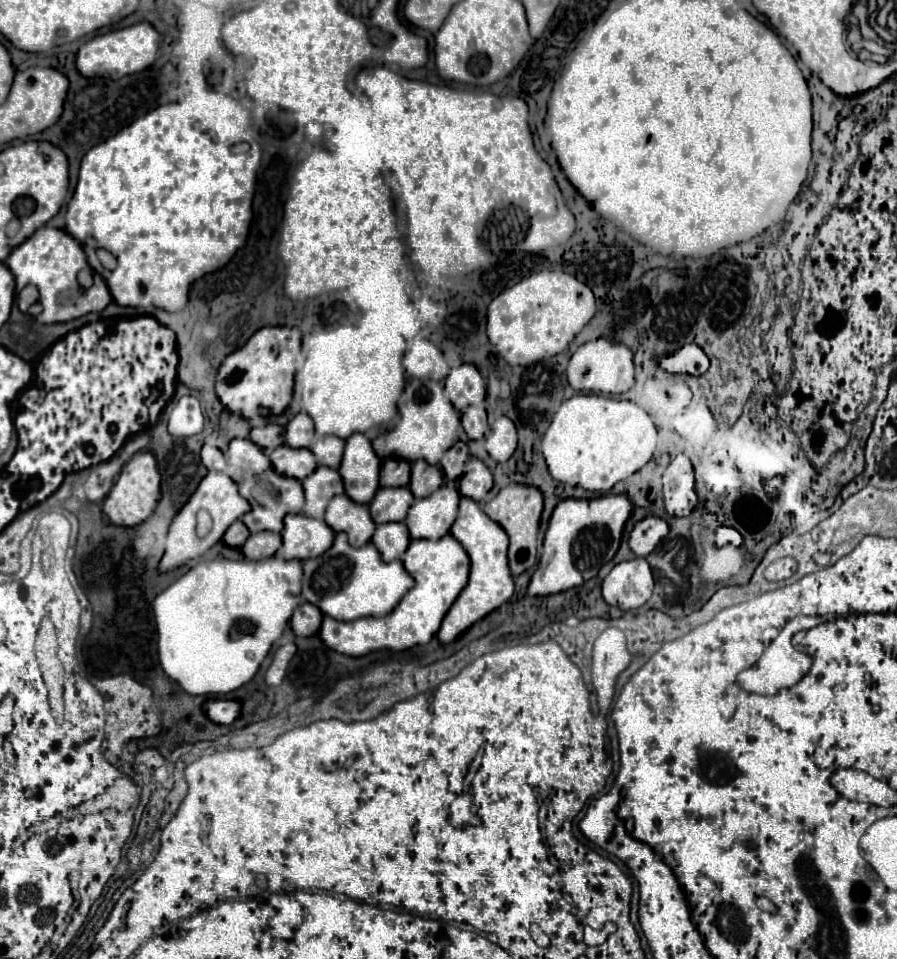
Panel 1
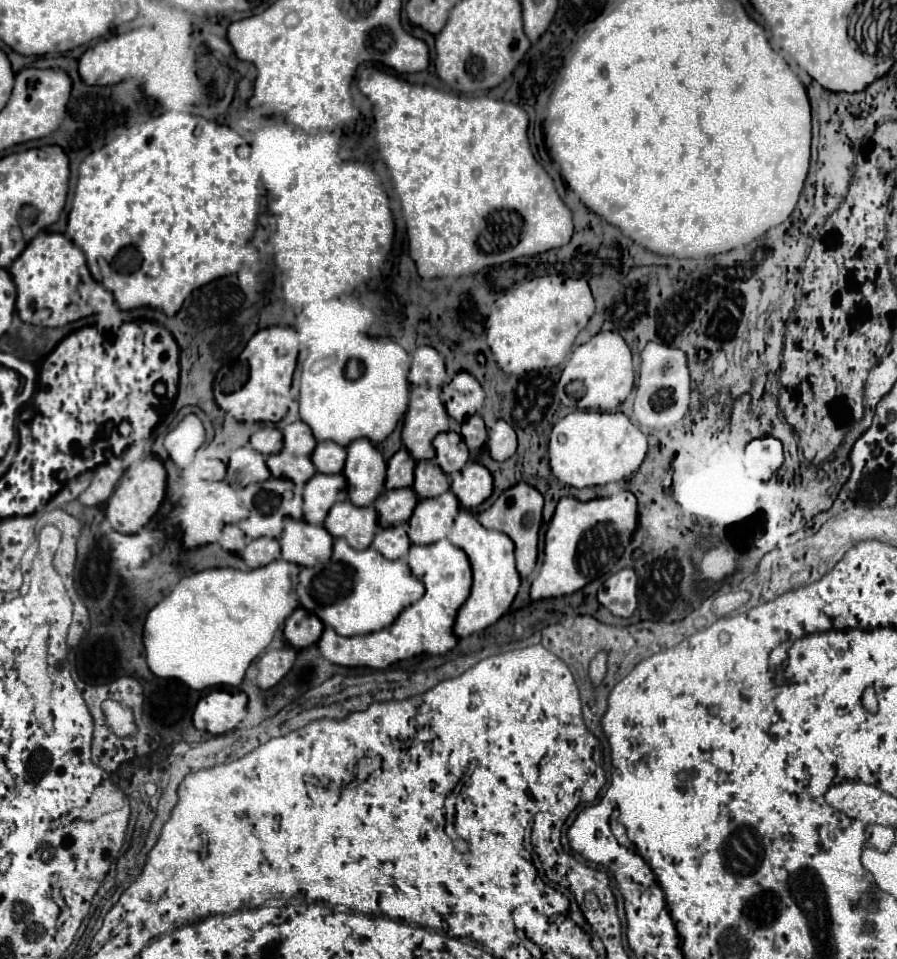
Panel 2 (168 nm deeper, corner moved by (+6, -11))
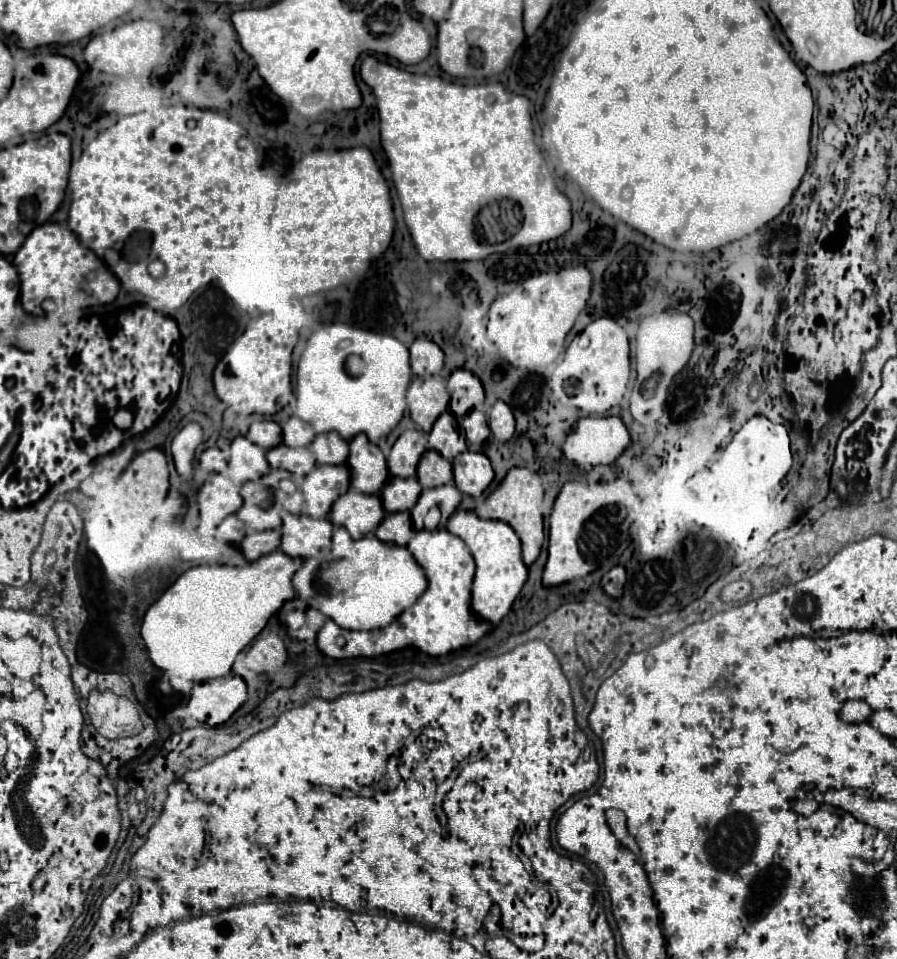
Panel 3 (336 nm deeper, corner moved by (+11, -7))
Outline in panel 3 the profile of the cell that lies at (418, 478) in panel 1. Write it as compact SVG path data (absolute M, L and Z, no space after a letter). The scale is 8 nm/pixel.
M428 449L418 465L416 473L422 487L440 487L452 481L452 463L444 459L438 451Z

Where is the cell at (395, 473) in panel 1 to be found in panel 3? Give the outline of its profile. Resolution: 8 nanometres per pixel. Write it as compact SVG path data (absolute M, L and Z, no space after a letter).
M410 427L394 443L388 455L388 469L396 477L414 477L418 461L426 451L424 431Z

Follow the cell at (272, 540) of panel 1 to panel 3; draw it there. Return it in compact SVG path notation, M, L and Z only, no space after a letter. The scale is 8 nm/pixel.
M264 531L264 533L252 533L242 541L242 551L248 561L256 561L258 557L278 549L278 533L276 531Z

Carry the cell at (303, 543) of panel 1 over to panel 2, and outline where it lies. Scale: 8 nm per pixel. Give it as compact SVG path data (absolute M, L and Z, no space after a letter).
M289 519L281 537L281 557L301 567L313 567L317 561L329 559L333 537L317 525Z

